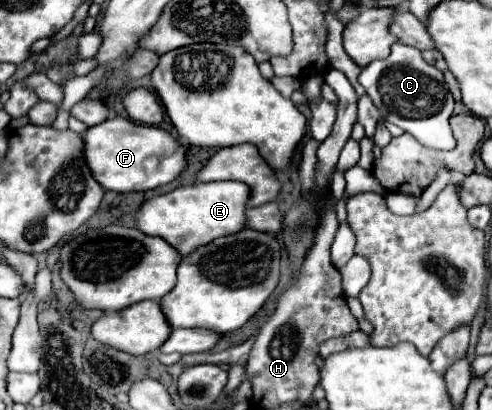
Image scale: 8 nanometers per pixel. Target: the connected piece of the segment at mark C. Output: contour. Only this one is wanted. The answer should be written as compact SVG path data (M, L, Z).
M395 43L387 59L373 61L361 71L359 83L365 87L385 121L401 127L407 133L413 133L417 141L437 143L451 135L449 117L455 103L453 95L443 81L443 73L425 63L419 49L405 43Z

